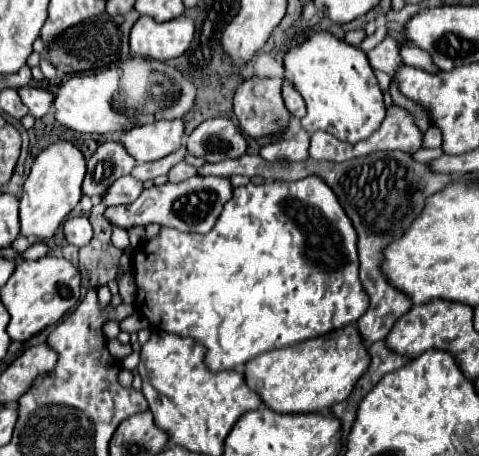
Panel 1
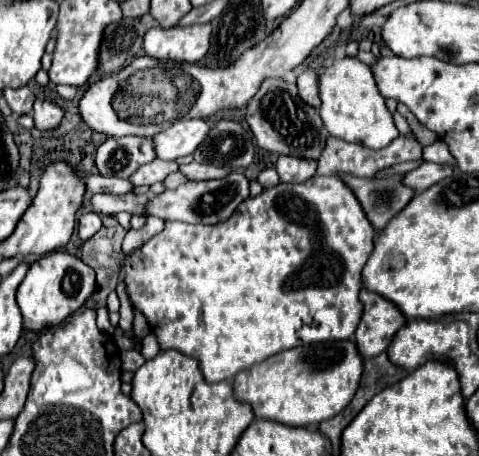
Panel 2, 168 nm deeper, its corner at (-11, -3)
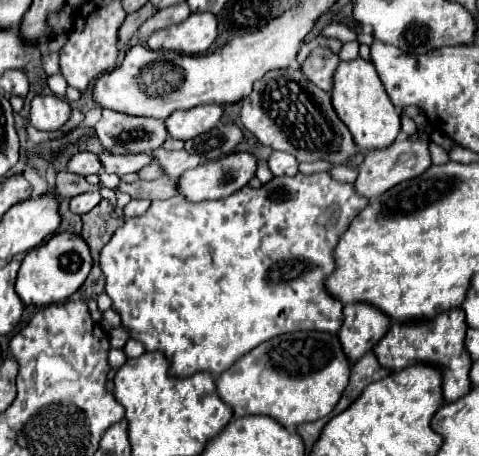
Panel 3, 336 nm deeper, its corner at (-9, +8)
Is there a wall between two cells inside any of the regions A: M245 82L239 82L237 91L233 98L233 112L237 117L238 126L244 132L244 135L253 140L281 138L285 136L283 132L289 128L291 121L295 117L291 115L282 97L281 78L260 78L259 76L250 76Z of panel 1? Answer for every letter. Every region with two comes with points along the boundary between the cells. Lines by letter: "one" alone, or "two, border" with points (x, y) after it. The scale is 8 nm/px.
A: one

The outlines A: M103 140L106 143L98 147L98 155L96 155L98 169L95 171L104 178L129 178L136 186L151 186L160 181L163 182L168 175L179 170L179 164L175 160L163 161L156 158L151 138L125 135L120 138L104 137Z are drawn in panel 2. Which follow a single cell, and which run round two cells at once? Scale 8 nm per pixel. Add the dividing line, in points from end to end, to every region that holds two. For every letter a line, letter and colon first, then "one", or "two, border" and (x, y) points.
A: two, border (157, 158), (142, 165), (130, 178)

